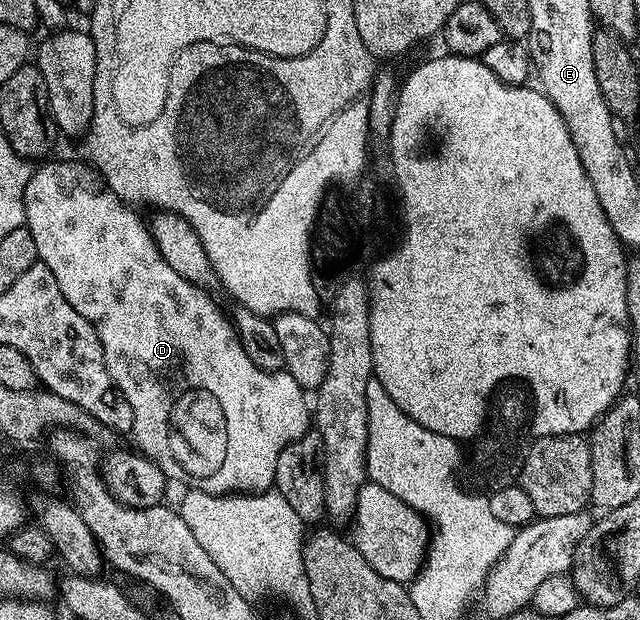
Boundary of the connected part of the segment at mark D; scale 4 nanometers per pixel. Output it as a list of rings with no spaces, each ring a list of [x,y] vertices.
[[[52,159],[50,162],[43,162],[38,165],[39,168],[30,173],[27,177],[27,185],[25,186],[25,194],[23,195],[23,205],[25,206],[25,214],[27,215],[25,226],[29,230],[29,234],[33,236],[33,243],[37,246],[37,254],[39,255],[39,260],[45,266],[49,266],[49,270],[53,270],[53,278],[57,278],[57,286],[61,286],[61,294],[65,294],[65,298],[69,302],[69,306],[73,306],[73,310],[77,310],[77,314],[81,314],[81,318],[85,318],[88,322],[92,324],[97,330],[99,335],[99,341],[101,342],[101,350],[103,351],[103,357],[105,358],[105,366],[109,370],[111,375],[111,383],[123,393],[124,398],[129,402],[129,406],[133,406],[133,426],[130,430],[130,435],[135,436],[134,447],[138,451],[142,452],[144,455],[150,457],[151,460],[155,460],[161,466],[163,472],[167,476],[168,481],[174,482],[175,480],[179,484],[187,484],[188,489],[194,490],[196,492],[217,492],[220,494],[254,494],[257,492],[268,491],[274,485],[275,475],[277,474],[277,458],[281,458],[281,450],[285,450],[285,446],[289,446],[293,442],[297,442],[297,438],[301,438],[313,424],[313,412],[309,407],[309,400],[305,397],[304,389],[300,388],[298,382],[291,377],[285,370],[280,370],[278,372],[267,372],[261,366],[257,366],[253,362],[253,358],[249,358],[249,354],[245,354],[243,349],[243,344],[239,340],[239,333],[235,331],[232,321],[227,320],[223,317],[223,312],[206,296],[204,289],[202,287],[191,284],[185,278],[181,278],[181,274],[177,274],[177,270],[173,270],[173,266],[169,266],[169,262],[165,262],[165,258],[161,258],[161,254],[155,246],[155,240],[151,237],[150,229],[146,223],[143,224],[130,212],[128,205],[124,203],[120,197],[116,196],[110,188],[107,187],[106,183],[101,179],[100,173],[96,171],[94,167],[86,168],[83,164],[78,164],[75,160],[55,160]]]

